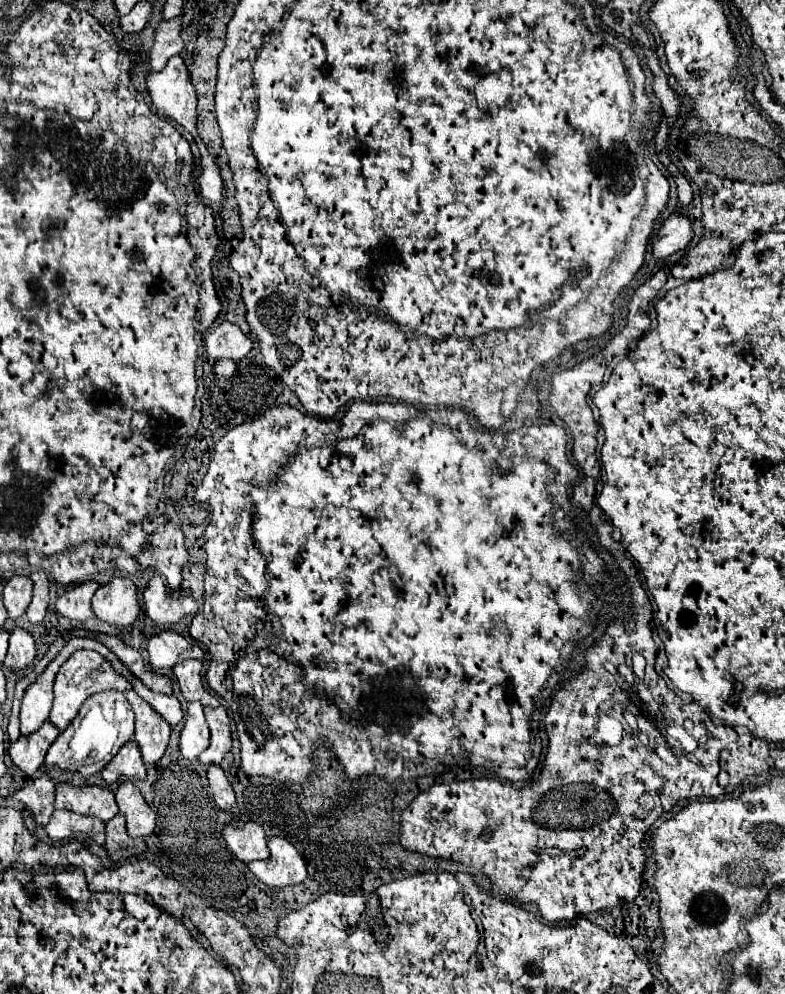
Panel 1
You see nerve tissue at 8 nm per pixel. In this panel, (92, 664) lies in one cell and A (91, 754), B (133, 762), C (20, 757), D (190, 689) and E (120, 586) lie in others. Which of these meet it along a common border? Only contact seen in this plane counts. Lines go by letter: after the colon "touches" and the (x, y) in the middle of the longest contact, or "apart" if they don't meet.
A: touches (86, 699)
B: apart
C: touches (54, 725)
D: apart
E: apart

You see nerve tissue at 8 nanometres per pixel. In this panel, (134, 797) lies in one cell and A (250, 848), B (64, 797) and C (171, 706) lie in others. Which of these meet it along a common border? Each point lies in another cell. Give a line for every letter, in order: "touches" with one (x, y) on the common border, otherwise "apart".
A: apart
B: touches (116, 802)
C: apart

